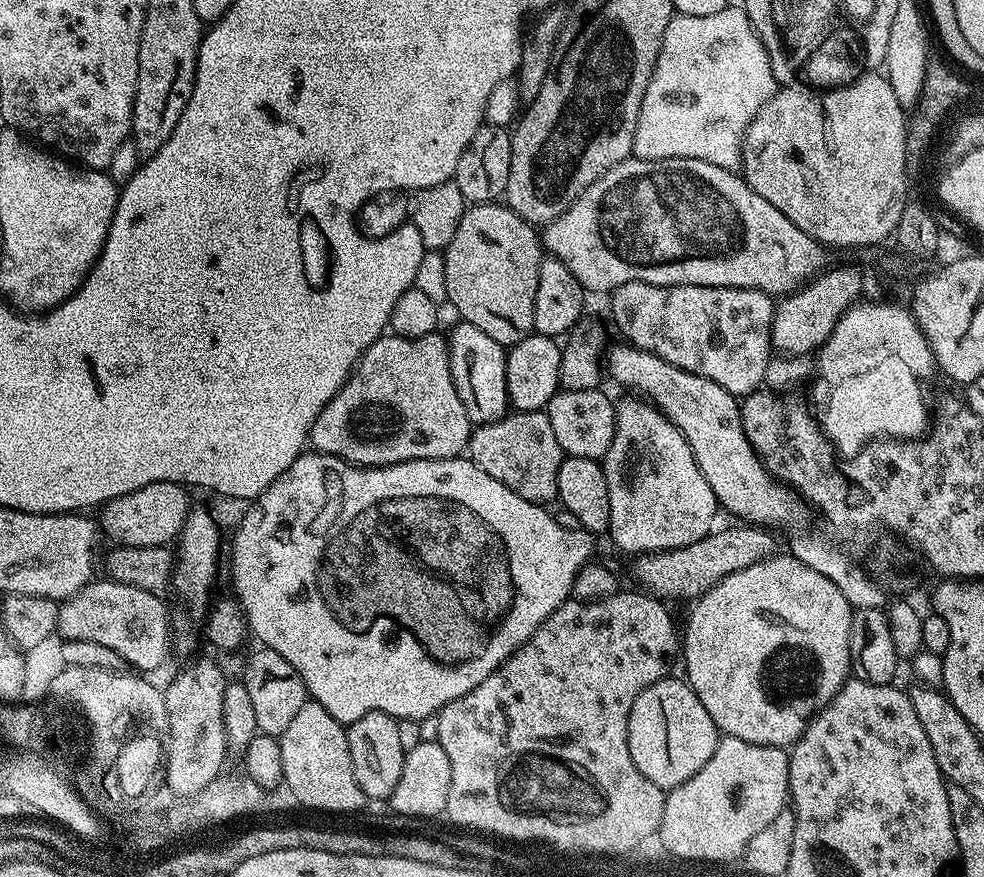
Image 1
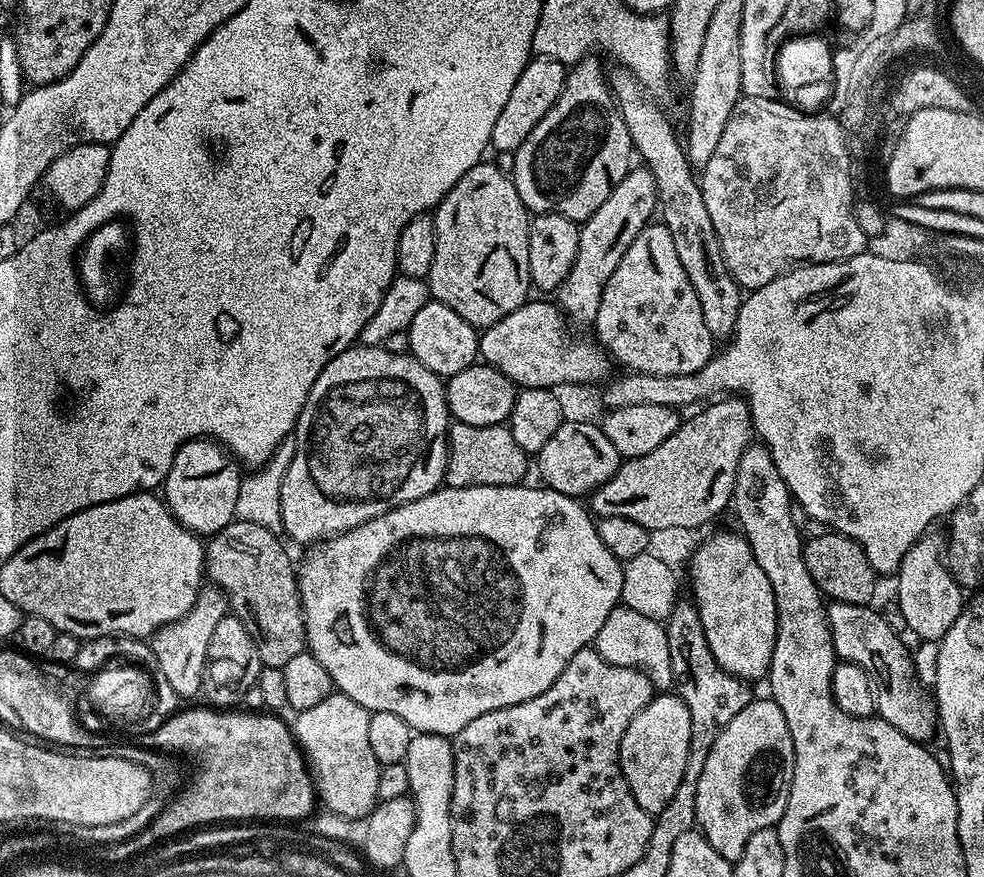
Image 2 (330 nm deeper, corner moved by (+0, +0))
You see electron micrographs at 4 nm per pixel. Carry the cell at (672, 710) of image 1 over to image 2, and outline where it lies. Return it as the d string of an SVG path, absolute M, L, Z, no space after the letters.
M675 694L653 695L644 709L626 726L620 747L620 769L634 794L634 802L642 810L658 814L670 806L670 798L682 782L682 770L686 770L686 758L690 750L690 710L686 702Z

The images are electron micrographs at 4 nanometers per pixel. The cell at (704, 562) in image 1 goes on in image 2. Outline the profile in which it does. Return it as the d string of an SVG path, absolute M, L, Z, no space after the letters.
M824 530L821 536L813 540L805 539L804 561L806 570L810 570L810 578L820 588L821 593L829 601L838 604L867 604L871 605L872 595L876 592L878 577L870 566L870 558L866 558L864 547L856 540L851 540L843 532Z

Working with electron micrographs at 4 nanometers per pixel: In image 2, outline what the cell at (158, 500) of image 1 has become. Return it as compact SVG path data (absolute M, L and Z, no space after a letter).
M211 438L188 440L178 450L162 485L162 499L181 526L201 538L211 538L236 515L241 465L231 452Z

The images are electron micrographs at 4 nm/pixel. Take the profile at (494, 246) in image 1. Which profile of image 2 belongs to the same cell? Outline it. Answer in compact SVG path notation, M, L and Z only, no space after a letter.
M492 162L475 164L473 168L466 170L466 174L462 174L462 178L458 178L458 182L446 194L446 198L442 198L442 202L436 205L434 215L436 218L434 266L430 266L430 274L426 278L431 299L441 300L446 306L450 306L450 310L462 314L462 318L466 318L466 322L470 322L472 327L477 330L483 330L491 324L497 324L499 320L506 318L506 314L514 314L514 310L518 310L523 304L528 303L530 289L532 288L532 279L530 278L530 238L528 237L530 213L524 207L522 198L518 198L518 190L516 189L515 182L512 181L511 175L503 173Z

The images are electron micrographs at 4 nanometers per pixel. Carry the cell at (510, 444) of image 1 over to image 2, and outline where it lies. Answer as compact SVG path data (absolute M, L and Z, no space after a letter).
M456 422L448 429L448 461L444 484L449 488L520 484L528 472L528 460L529 453L524 452L518 442L514 442L511 427L495 424L479 428Z

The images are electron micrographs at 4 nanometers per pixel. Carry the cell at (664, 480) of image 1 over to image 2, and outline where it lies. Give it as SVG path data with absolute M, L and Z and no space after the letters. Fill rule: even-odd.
M520 484L469 488L441 486L435 492L392 508L362 526L333 535L319 546L309 547L305 551L308 553L305 554L304 561L301 564L299 561L298 564L300 605L304 611L304 639L307 651L318 658L318 662L322 662L322 667L326 669L326 674L330 674L335 691L354 698L354 702L358 702L358 706L365 708L369 714L398 714L402 722L412 727L413 733L429 732L451 738L458 734L458 730L462 730L462 726L474 722L478 714L521 704L545 692L558 678L558 674L566 670L566 662L570 662L570 658L574 658L578 650L589 647L595 641L610 610L621 603L620 591L624 577L621 561L603 544L597 532L597 521L585 505L585 509L580 505L583 503L577 497L558 494L547 486L524 487ZM396 592L428 592L428 600L400 600ZM416 612L424 612L424 616L428 616L428 624L424 624L424 632L428 632L428 636L404 636L404 640L384 640L384 644L380 644L376 628L384 624L384 636L388 636L388 616L416 616Z

